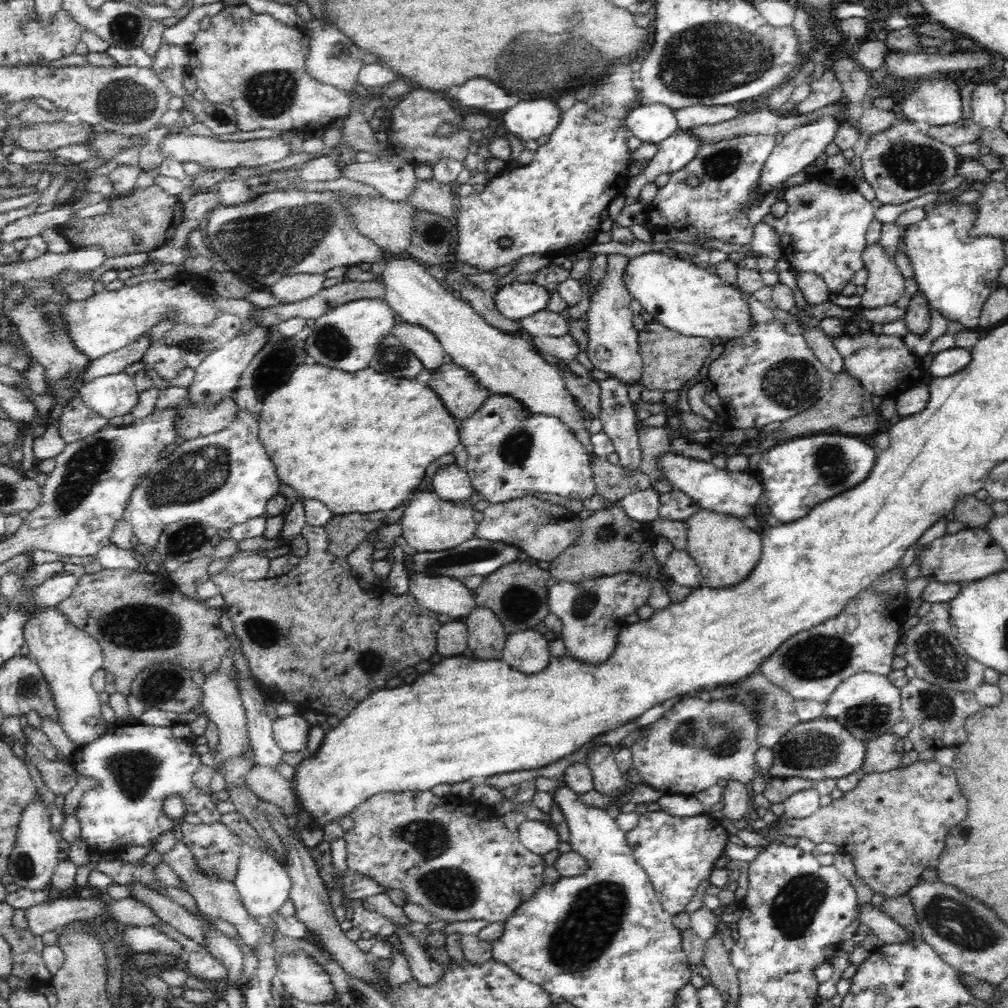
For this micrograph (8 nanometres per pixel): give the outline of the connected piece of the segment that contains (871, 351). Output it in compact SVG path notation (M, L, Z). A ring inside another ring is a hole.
M860 330L860 334L856 334L856 336L846 336L844 334L844 336L832 338L831 342L834 343L836 350L842 355L845 371L850 376L853 376L863 386L863 390L872 396L896 399L905 390L916 386L923 380L924 367L921 363L922 360L906 346L905 340L902 337L895 337L884 333L879 335L872 334L872 330Z

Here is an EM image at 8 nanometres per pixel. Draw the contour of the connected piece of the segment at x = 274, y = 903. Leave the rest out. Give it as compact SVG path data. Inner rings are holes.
M251 848L247 854L239 858L234 884L250 916L270 916L272 913L278 913L282 904L288 900L291 889L287 869L270 855L268 849L258 848Z

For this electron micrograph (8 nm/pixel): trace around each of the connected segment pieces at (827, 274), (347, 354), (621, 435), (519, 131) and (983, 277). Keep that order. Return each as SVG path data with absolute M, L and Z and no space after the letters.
M828 172L821 173L817 176L813 176L808 180L802 182L801 184L796 184L796 186L790 187L784 191L783 200L787 202L788 209L786 214L781 218L774 217L770 213L763 216L763 220L766 223L770 223L774 230L778 233L780 237L780 244L782 245L783 256L789 262L790 268L794 273L804 273L804 272L814 272L817 276L820 276L824 279L824 282L827 284L828 289L831 293L840 293L841 290L854 278L856 272L861 270L864 267L864 261L862 261L862 252L867 246L866 240L866 231L868 226L875 219L875 210L877 204L875 202L868 201L861 193L859 193L852 185L846 184L846 182L841 182L841 178L832 177Z
M366 297L341 304L315 319L312 333L305 340L305 351L322 366L358 372L370 364L381 342L390 335L396 320L397 315L384 300Z
M601 377L599 385L601 403L597 418L603 424L603 431L613 440L614 450L620 458L619 464L628 470L640 469L640 464L642 464L641 446L636 429L634 405L628 399L628 387L623 386L619 380L605 377Z
M522 100L504 114L504 125L508 133L516 135L522 142L536 141L541 136L552 135L559 126L562 114L554 100Z
M948 202L946 206L936 206L928 210L926 218L905 227L902 234L904 254L910 259L913 277L916 279L918 291L921 292L930 308L937 310L949 321L960 322L965 329L977 330L979 316L988 295L999 287L999 273L1007 263L1004 253L1004 239L994 236L968 236L968 230L974 226L980 207L964 204L964 202Z

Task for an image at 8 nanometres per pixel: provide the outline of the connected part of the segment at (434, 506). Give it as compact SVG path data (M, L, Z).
M434 491L414 494L399 523L404 531L402 537L408 541L408 546L417 552L438 552L454 548L476 537L478 524L474 522L474 512L470 500L459 504L440 499Z

